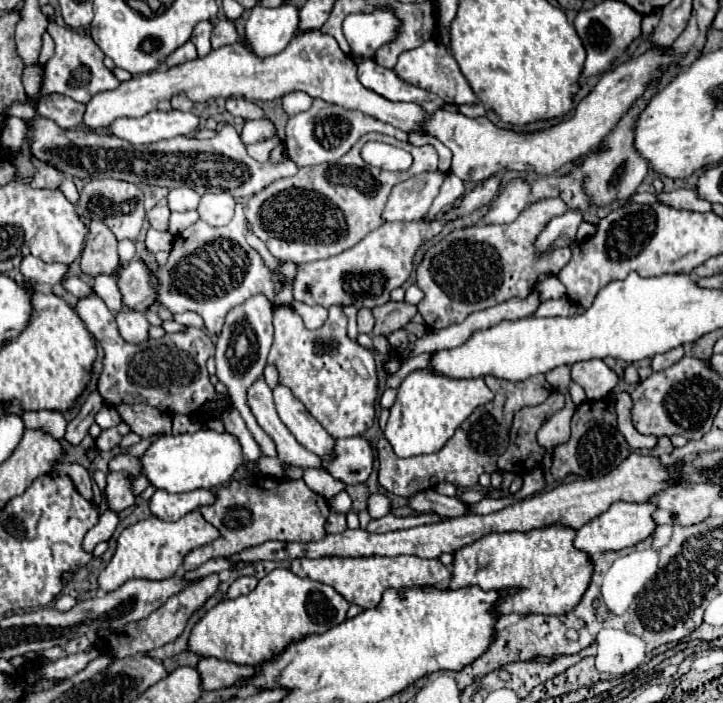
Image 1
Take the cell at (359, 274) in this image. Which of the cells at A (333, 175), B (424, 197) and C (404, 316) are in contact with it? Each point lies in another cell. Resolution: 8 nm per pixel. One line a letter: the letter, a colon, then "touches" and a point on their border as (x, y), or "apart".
A: touches (345, 249)
B: touches (404, 221)
C: touches (380, 305)

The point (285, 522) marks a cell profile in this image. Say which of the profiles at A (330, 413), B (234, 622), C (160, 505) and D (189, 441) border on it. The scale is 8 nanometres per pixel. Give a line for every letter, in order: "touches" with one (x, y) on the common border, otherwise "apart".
A: apart
B: apart
C: touches (210, 504)
D: touches (224, 483)

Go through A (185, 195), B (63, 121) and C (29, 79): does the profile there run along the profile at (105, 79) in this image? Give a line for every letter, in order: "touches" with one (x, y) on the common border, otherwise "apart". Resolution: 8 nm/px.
A: apart
B: touches (62, 95)
C: touches (40, 86)

